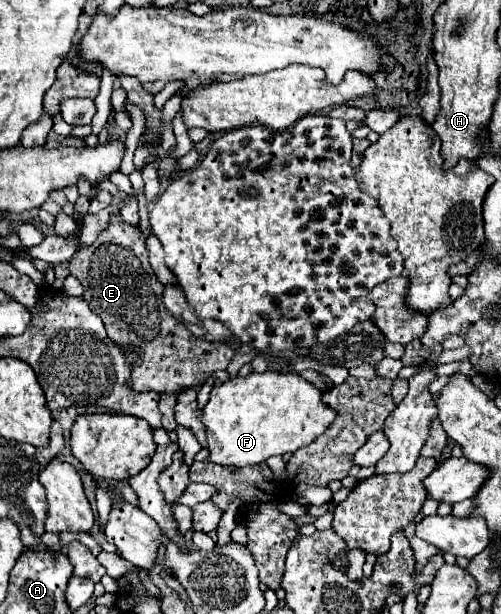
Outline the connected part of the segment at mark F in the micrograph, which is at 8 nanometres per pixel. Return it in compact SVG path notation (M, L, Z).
M249 374L215 386L203 408L209 460L223 466L261 464L271 456L295 452L313 442L335 420L335 410L321 402L321 392L297 374Z

